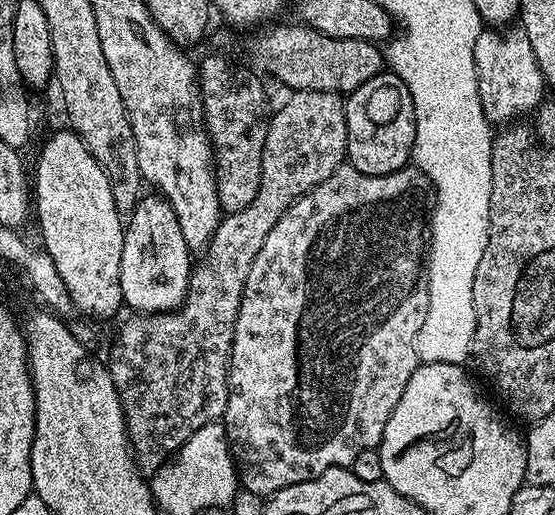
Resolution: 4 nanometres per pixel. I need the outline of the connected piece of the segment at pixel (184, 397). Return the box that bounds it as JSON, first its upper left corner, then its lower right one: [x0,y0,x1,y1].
[108,89,348,475]

